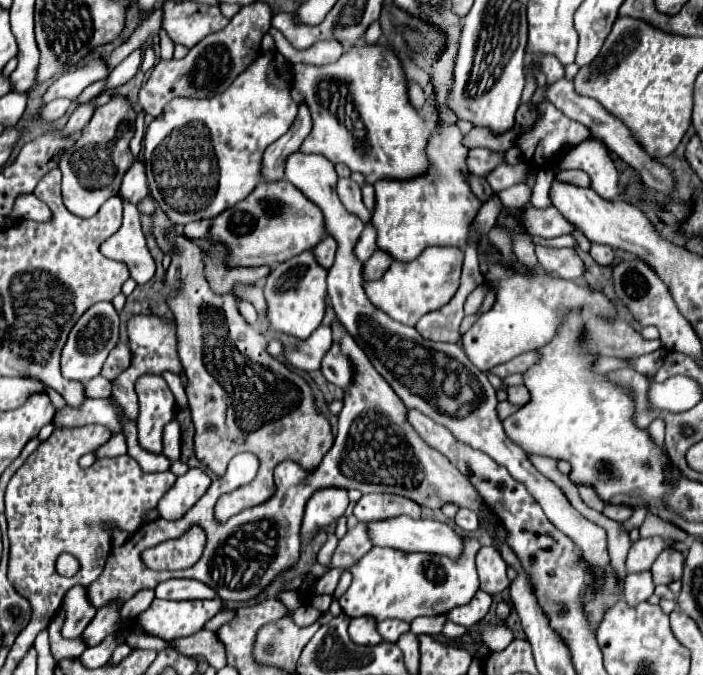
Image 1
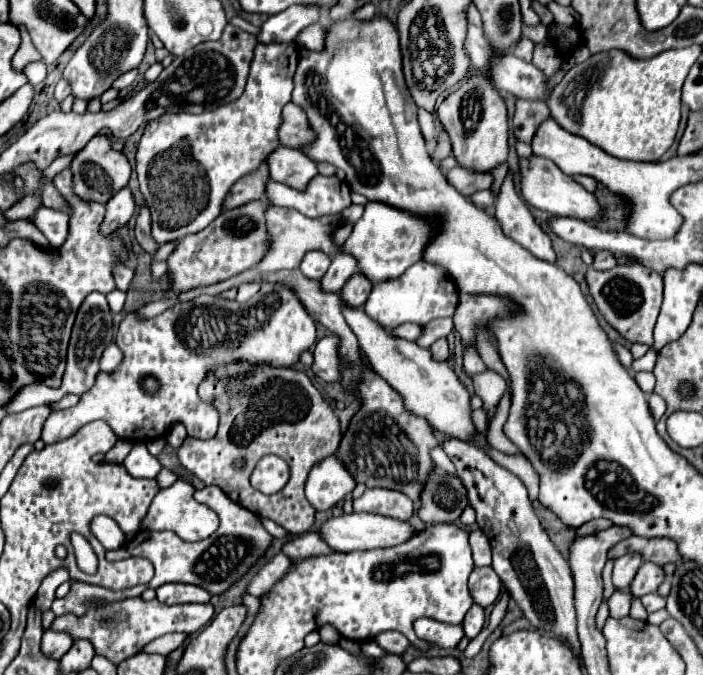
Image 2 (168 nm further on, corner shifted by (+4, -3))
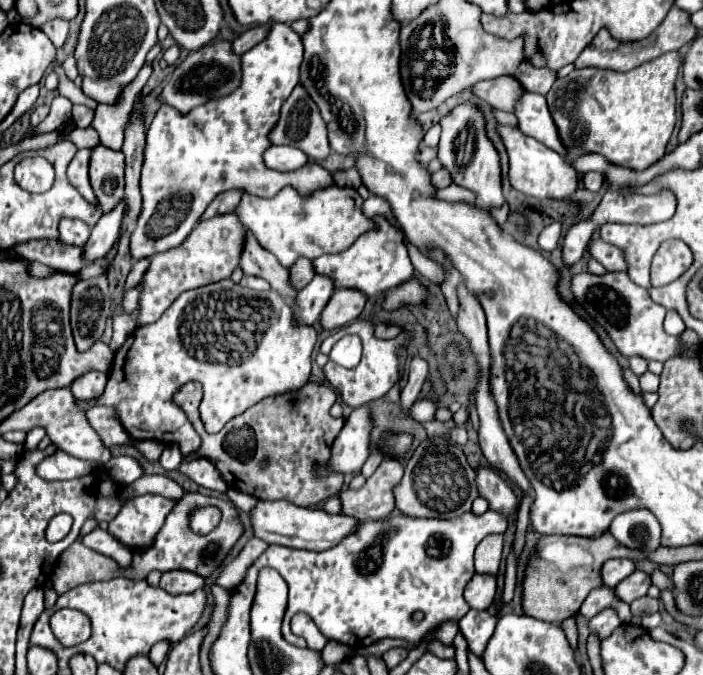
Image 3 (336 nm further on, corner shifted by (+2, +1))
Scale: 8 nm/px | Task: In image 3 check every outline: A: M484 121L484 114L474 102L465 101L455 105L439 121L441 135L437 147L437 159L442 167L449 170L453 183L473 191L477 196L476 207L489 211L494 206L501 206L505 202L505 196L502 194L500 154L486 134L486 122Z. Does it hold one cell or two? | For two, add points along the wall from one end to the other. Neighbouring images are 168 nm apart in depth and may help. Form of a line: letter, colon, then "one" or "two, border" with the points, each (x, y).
A: one

